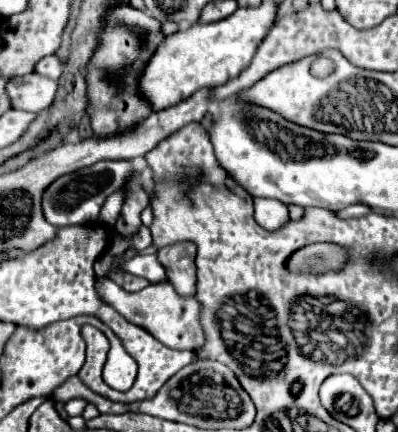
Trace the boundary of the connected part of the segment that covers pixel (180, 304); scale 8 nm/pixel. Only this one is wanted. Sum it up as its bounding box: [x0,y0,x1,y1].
[96,278,204,350]

